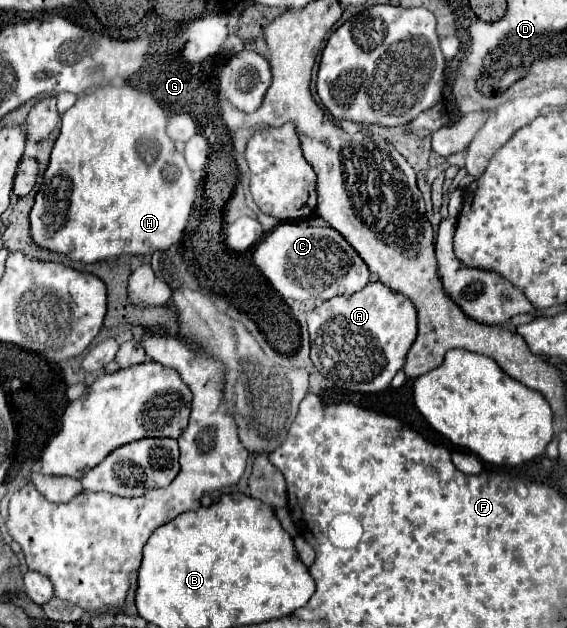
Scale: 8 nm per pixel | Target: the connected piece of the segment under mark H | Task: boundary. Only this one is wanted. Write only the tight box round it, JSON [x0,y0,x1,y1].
[29,86,197,264]

